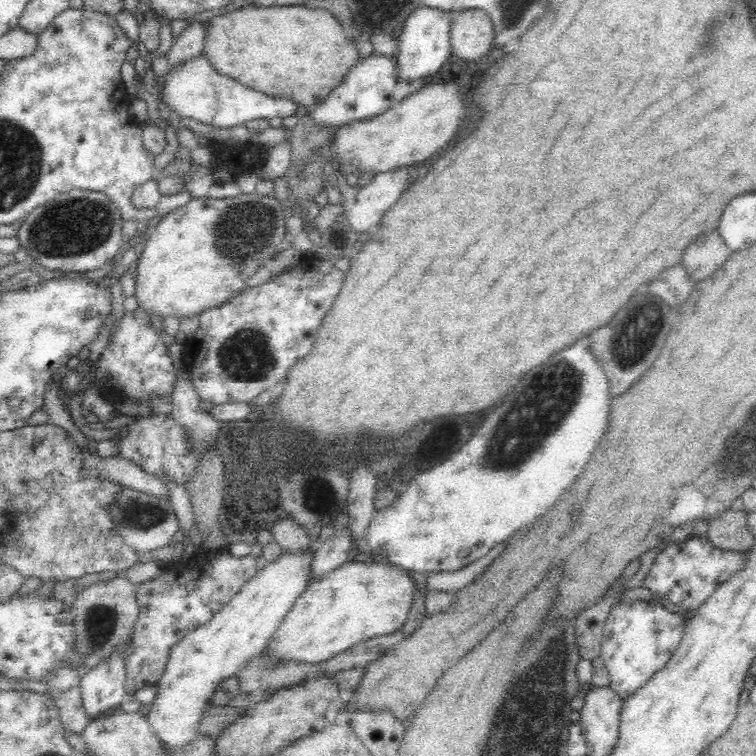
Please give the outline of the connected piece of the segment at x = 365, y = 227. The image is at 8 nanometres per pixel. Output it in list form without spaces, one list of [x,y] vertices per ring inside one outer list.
[[[399,167],[392,171],[376,173],[371,182],[364,186],[348,185],[344,180],[340,180],[337,186],[340,186],[342,195],[342,214],[344,222],[348,228],[354,232],[374,232],[382,222],[382,217],[399,199],[401,194],[411,185],[407,167]]]

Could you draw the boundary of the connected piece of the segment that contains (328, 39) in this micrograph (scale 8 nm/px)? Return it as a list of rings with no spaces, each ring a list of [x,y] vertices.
[[[251,3],[224,14],[216,14],[200,25],[203,56],[220,74],[266,94],[293,98],[302,106],[322,103],[358,58],[356,45],[346,37],[335,16],[328,10],[308,5],[258,6]]]

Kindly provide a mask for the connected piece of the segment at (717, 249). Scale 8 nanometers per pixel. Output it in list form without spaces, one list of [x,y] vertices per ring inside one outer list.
[[[714,230],[698,235],[690,242],[684,249],[680,264],[684,267],[688,279],[696,284],[709,278],[726,260],[729,253],[722,237]]]

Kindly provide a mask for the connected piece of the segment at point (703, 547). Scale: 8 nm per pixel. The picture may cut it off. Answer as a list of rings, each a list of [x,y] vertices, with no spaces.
[[[692,535],[684,541],[668,544],[655,556],[652,570],[644,578],[644,586],[658,598],[667,598],[696,613],[696,608],[704,602],[704,598],[712,594],[722,580],[738,570],[742,556],[744,553],[715,547],[707,537]]]

